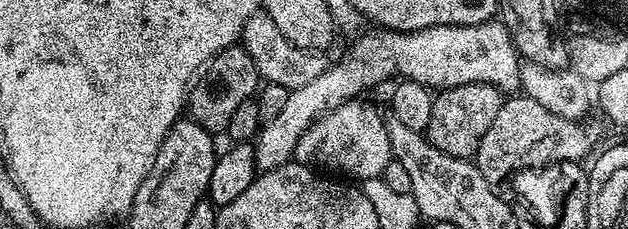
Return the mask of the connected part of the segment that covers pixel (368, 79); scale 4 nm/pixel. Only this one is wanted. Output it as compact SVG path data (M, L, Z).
M500 20L484 21L481 25L444 25L434 29L424 29L418 33L397 33L396 37L389 31L378 32L377 41L369 37L361 37L353 45L353 50L338 65L330 64L318 77L311 79L303 87L289 93L283 111L272 121L262 124L256 138L257 168L261 171L277 169L280 165L288 165L294 160L299 139L308 131L313 122L324 117L331 109L337 109L346 101L356 98L364 91L365 85L377 85L384 79L385 73L394 69L402 78L428 85L434 90L450 89L460 85L494 85L502 94L513 95L522 88L521 67L517 47L513 43L513 35L508 24Z

